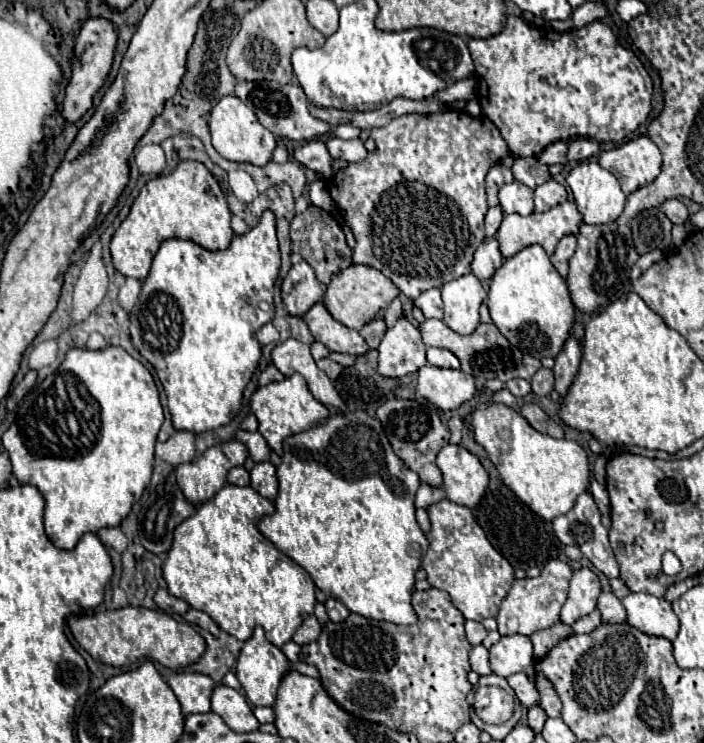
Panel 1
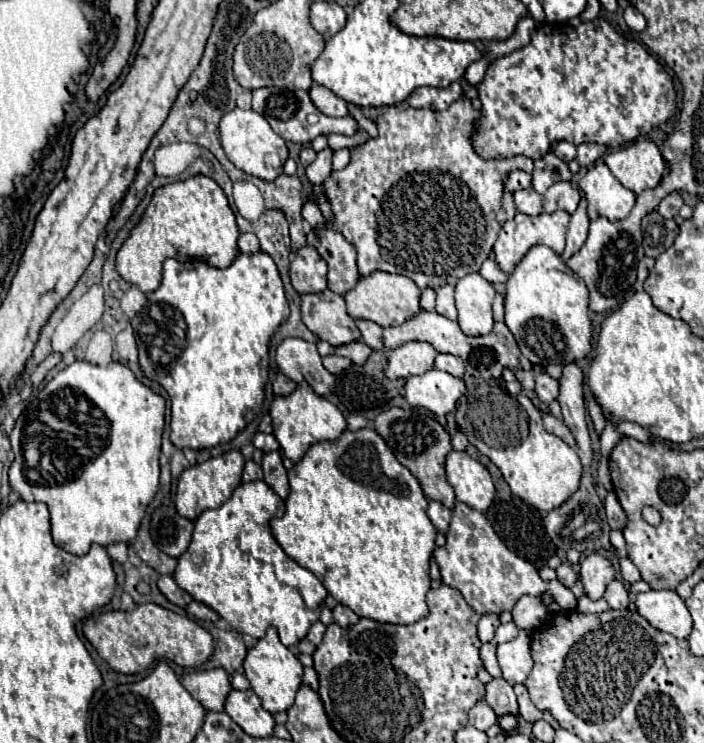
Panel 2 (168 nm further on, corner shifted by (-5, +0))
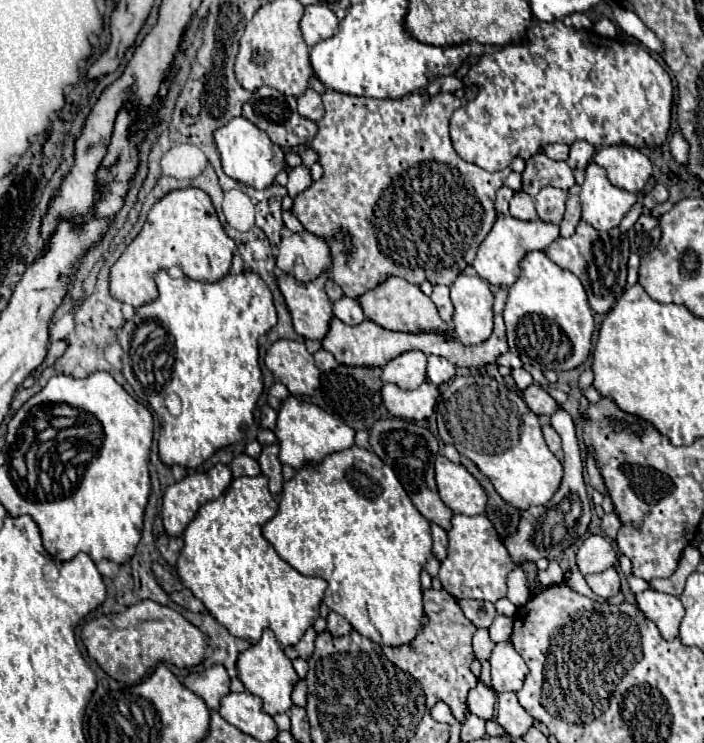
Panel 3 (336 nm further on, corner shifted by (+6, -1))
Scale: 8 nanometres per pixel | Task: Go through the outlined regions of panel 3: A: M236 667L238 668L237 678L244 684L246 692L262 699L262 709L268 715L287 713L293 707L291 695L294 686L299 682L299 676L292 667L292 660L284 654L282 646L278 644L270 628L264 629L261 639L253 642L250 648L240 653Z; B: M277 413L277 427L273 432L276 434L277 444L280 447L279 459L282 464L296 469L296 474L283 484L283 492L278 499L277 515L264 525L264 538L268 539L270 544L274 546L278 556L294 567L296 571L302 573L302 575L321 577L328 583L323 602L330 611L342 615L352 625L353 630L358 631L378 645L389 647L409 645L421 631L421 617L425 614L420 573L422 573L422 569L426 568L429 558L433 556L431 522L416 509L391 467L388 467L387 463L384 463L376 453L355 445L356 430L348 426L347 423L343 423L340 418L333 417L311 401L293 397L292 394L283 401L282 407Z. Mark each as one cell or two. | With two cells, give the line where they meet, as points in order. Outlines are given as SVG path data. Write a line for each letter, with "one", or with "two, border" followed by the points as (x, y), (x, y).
A: one
B: two, border (354, 445), (332, 452), (320, 462), (305, 465), (296, 470)

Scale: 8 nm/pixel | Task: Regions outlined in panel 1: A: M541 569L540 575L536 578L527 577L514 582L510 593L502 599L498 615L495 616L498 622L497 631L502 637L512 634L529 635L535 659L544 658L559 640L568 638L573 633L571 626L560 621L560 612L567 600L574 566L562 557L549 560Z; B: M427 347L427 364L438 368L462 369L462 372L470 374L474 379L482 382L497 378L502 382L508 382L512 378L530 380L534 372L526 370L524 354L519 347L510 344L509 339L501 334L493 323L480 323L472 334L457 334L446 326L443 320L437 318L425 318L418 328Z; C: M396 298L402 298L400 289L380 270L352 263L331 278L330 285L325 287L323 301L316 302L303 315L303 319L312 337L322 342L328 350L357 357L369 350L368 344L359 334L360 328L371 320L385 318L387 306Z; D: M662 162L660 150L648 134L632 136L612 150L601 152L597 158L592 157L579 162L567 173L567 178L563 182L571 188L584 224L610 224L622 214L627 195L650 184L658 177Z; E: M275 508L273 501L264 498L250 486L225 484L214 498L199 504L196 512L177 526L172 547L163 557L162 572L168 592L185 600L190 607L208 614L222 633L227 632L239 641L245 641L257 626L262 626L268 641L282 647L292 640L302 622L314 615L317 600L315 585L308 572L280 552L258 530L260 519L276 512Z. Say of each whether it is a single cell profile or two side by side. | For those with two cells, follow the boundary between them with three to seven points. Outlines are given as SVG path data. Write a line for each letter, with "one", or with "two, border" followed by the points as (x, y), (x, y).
A: two, border (559, 621), (555, 621), (548, 627), (538, 629), (529, 635)
B: two, border (427, 347), (436, 346), (447, 349), (458, 360), (461, 368)
C: two, border (323, 300), (327, 311), (335, 319), (358, 331)
D: two, border (596, 158), (615, 177), (621, 189), (627, 194)
E: one

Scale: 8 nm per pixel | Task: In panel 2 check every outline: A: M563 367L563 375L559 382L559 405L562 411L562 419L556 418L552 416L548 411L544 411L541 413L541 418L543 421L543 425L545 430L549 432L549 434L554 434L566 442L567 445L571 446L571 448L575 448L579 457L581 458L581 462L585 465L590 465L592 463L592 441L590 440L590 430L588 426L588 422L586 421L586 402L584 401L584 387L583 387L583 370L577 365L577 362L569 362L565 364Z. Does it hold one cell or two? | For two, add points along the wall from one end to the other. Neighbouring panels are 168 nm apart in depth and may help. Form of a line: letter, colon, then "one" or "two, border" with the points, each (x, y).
A: two, border (562, 418), (562, 421), (574, 437), (577, 449)

